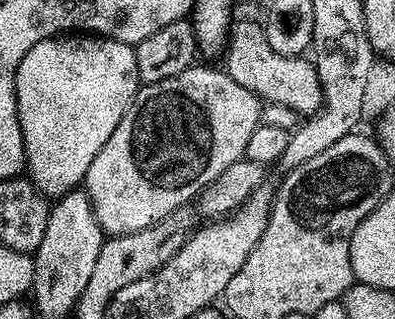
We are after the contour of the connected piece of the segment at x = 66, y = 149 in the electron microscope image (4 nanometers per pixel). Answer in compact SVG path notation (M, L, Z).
M57 35L34 43L16 68L16 106L22 127L26 176L39 193L49 199L65 197L83 182L90 163L106 139L114 135L114 127L130 107L142 82L138 75L138 59L133 46L99 35Z

